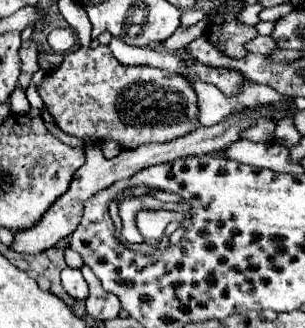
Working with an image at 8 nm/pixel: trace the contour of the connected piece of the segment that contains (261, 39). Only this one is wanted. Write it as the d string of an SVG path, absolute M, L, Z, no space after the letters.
M258 36L254 38L254 42L250 42L250 46L246 46L246 50L250 52L258 52L258 54L274 54L278 48L278 42L272 36Z

